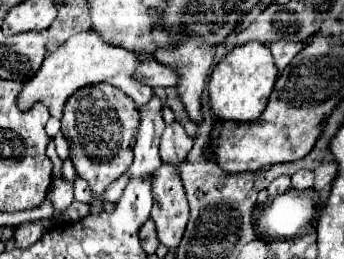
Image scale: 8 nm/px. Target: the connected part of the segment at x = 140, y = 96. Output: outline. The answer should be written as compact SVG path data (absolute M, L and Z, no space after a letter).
M96 30L78 32L72 38L68 38L54 54L50 54L44 60L38 74L26 82L18 98L18 106L22 110L28 110L28 106L40 100L48 106L54 118L62 118L62 108L64 108L66 98L72 96L74 90L88 86L88 84L96 84L96 82L106 82L106 84L120 88L126 96L134 100L136 106L142 106L152 96L152 88L136 80L136 68L140 66L140 62L142 62L140 54L136 50L126 50L122 46L108 44Z

